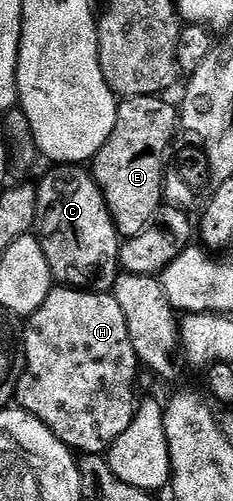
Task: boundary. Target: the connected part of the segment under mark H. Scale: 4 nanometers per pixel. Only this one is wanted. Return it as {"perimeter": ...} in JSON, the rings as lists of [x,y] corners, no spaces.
{"perimeter":[[[51,289],[50,295],[44,300],[44,304],[35,314],[29,315],[24,326],[24,341],[26,344],[26,371],[22,373],[22,379],[18,385],[16,402],[21,409],[28,411],[34,418],[38,418],[56,437],[75,452],[81,452],[86,456],[102,456],[109,451],[110,446],[124,432],[128,430],[136,413],[136,401],[134,402],[134,381],[138,378],[140,363],[136,356],[136,348],[132,348],[132,336],[128,336],[128,320],[124,320],[124,311],[113,296],[113,293],[93,294],[90,290],[58,290]]]}

